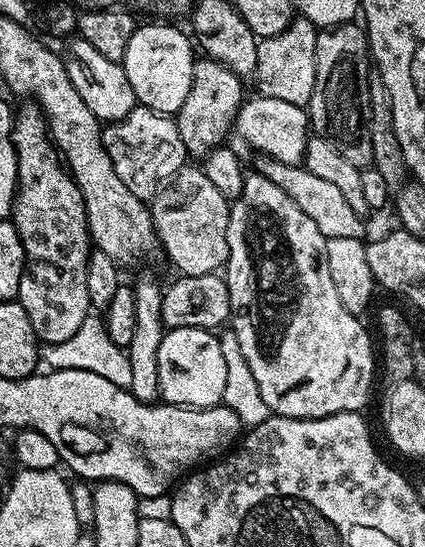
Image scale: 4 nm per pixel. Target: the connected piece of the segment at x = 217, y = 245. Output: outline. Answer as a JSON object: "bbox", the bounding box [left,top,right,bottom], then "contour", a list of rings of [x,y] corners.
{"bbox":[148,167,231,276],"contour":[[[197,167],[189,168],[163,184],[162,189],[148,204],[161,251],[166,251],[167,258],[179,268],[177,271],[183,276],[218,272],[229,258],[228,220],[231,201],[227,200],[224,194],[220,194],[220,190],[212,186],[212,182],[208,182],[208,178],[201,170]]]}

